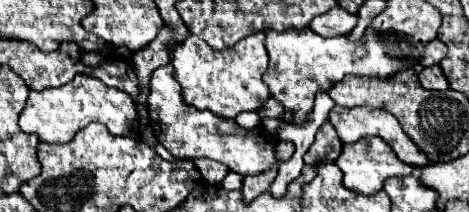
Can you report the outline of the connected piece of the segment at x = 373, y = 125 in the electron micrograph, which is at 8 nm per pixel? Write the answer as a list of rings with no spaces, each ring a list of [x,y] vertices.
[[[334,106],[330,110],[330,122],[332,126],[336,128],[338,136],[342,142],[356,142],[360,138],[366,138],[366,136],[380,136],[382,140],[386,140],[392,150],[396,152],[396,156],[400,160],[404,160],[406,164],[410,166],[426,166],[426,164],[434,164],[432,160],[426,160],[426,156],[422,156],[422,152],[418,152],[416,144],[402,132],[402,126],[398,124],[398,120],[386,112],[386,110],[380,110],[380,108],[370,108],[370,106],[356,106],[356,108],[344,108],[344,106]]]

